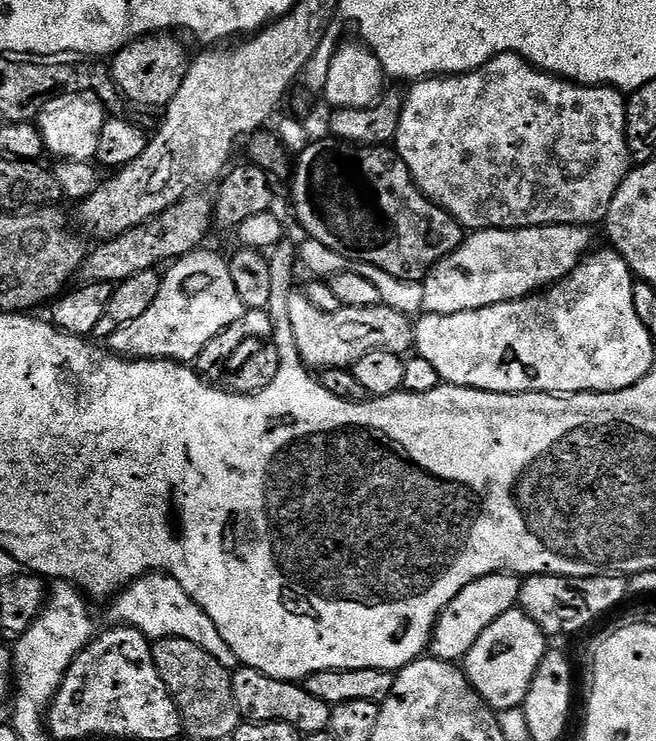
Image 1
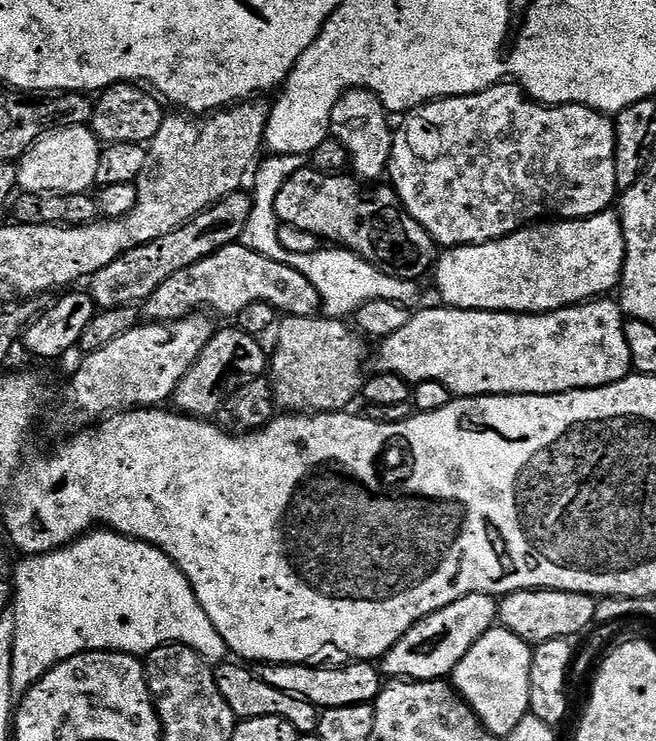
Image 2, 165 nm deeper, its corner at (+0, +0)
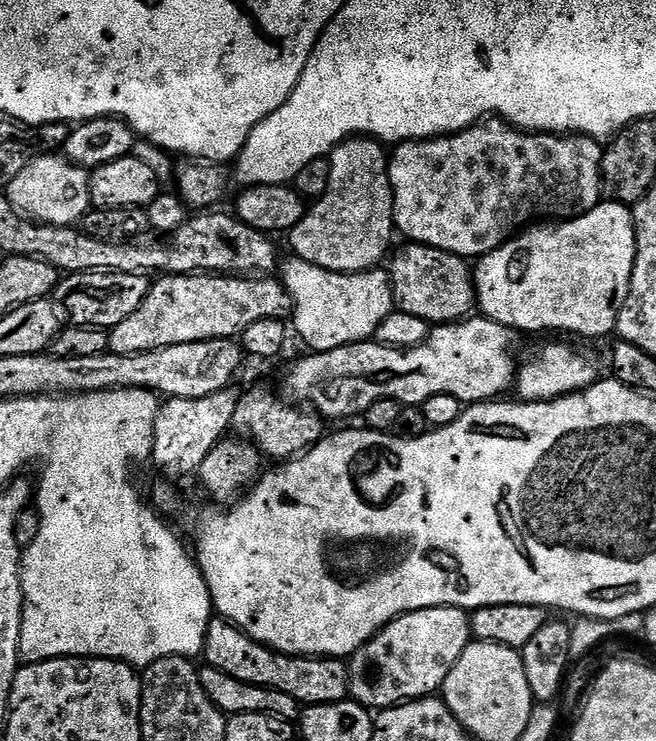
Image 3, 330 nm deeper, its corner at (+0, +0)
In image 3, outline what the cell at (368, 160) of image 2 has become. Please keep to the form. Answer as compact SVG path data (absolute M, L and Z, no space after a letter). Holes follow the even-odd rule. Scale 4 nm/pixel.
M353 138L337 146L330 156L334 161L334 178L326 194L322 194L305 211L298 226L292 228L290 239L296 251L293 253L331 272L373 271L379 265L376 263L389 255L388 247L394 237L389 153L375 138Z

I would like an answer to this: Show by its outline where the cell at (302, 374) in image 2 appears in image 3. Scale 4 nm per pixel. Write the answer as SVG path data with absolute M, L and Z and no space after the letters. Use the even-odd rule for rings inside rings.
M252 388L248 393L245 391L238 402L238 410L234 410L232 428L240 431L237 433L246 433L247 439L251 440L267 459L269 456L270 459L276 460L272 462L287 462L307 452L319 440L325 439L325 421L319 415L289 406L279 395L277 396L268 388Z

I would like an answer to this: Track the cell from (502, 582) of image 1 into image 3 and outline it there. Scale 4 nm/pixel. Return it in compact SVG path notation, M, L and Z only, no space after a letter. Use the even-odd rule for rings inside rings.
M427 608L417 612L405 612L392 620L381 632L367 640L347 661L348 696L369 710L394 708L409 700L423 700L439 693L450 670L467 650L473 639L469 613L462 608Z

